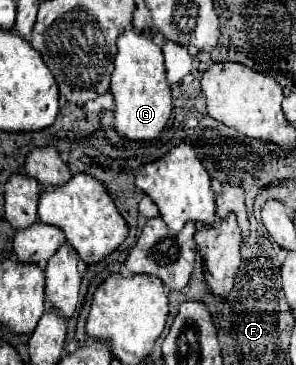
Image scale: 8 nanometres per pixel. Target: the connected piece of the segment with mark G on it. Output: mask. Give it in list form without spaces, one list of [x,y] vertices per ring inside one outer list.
[[[132,26],[118,36],[118,54],[114,58],[114,72],[110,80],[114,96],[114,128],[130,140],[154,140],[166,126],[172,112],[170,86],[166,82],[166,68],[162,48],[154,44],[146,32],[136,32]]]

